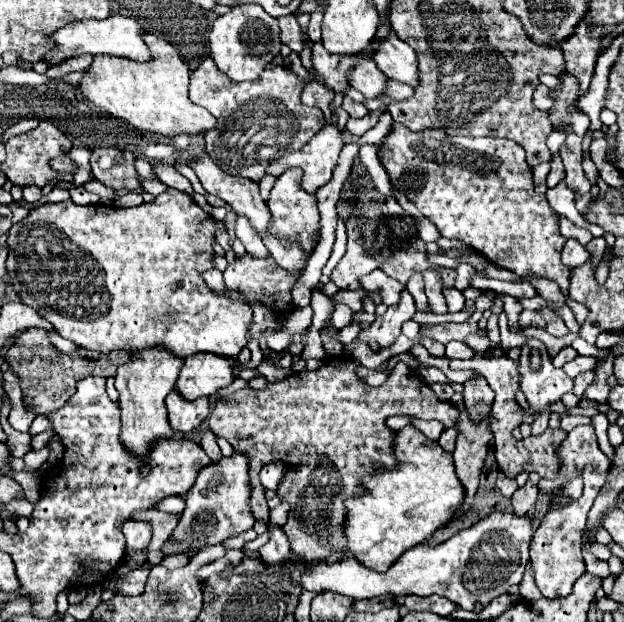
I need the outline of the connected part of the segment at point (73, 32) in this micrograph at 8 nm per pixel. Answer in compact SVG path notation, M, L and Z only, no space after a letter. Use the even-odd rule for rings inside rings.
M108 16L104 20L72 22L60 30L56 30L50 36L54 48L42 60L56 66L56 64L62 64L64 60L80 56L80 54L92 54L92 56L108 54L108 56L126 56L126 58L144 62L144 60L150 60L150 50L144 44L142 34L144 34L144 28L134 18L126 18L126 16Z

